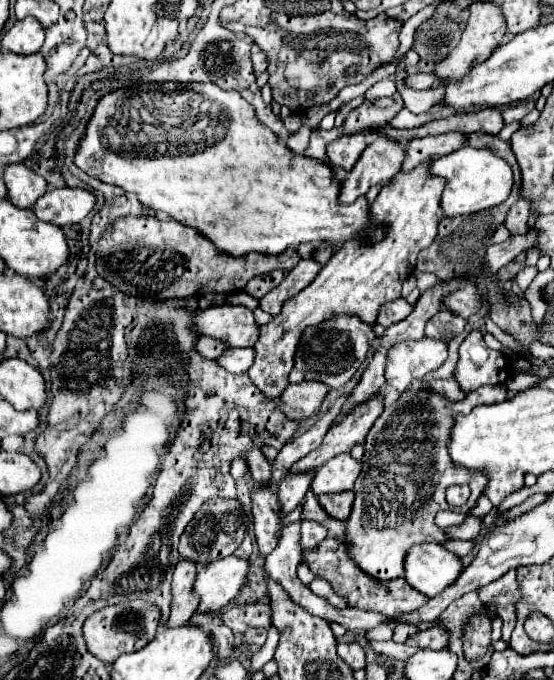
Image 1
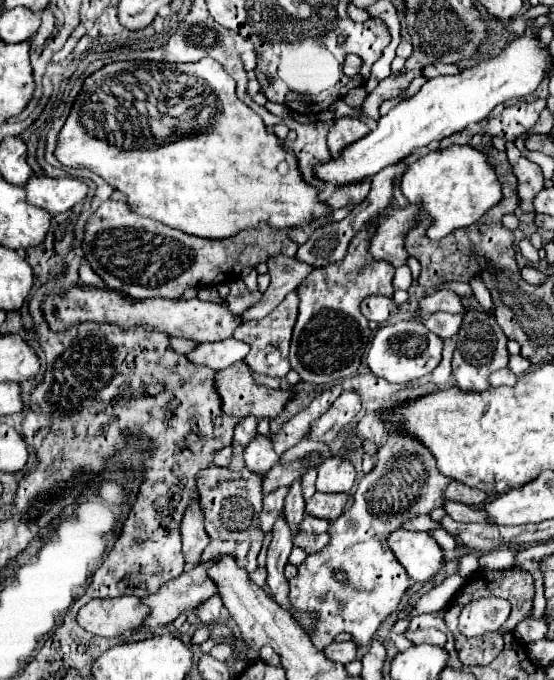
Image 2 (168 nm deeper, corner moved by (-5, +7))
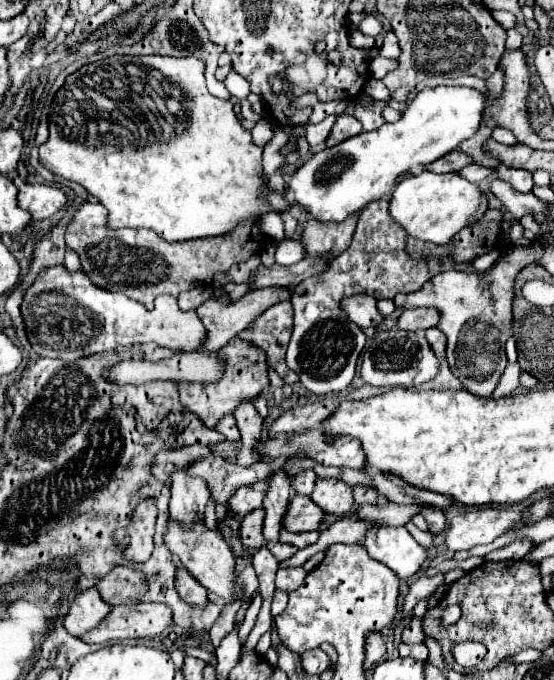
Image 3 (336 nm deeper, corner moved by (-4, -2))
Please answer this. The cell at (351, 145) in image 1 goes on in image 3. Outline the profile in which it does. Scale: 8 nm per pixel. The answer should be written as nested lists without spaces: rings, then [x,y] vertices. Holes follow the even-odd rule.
[[[341,115],[337,121],[335,121],[335,125],[333,125],[333,129],[331,129],[331,135],[329,135],[329,139],[327,139],[327,147],[333,147],[333,145],[339,145],[341,141],[345,141],[345,139],[349,139],[349,137],[355,137],[355,135],[359,135],[363,131],[363,127],[361,127],[361,123],[355,119],[355,117],[347,117],[347,115]]]

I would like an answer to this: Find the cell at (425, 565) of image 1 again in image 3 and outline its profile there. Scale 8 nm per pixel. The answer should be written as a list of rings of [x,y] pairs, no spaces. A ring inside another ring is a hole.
[[[375,527],[365,537],[369,555],[397,573],[399,579],[411,579],[427,561],[427,549],[421,547],[405,527]]]

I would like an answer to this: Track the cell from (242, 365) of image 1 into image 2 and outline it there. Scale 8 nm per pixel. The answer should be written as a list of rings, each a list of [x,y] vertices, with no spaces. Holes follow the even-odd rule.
[[[234,338],[214,342],[214,344],[198,344],[190,354],[188,360],[200,366],[208,366],[212,370],[226,370],[228,366],[240,362],[250,352],[250,346],[246,342],[238,342]]]

